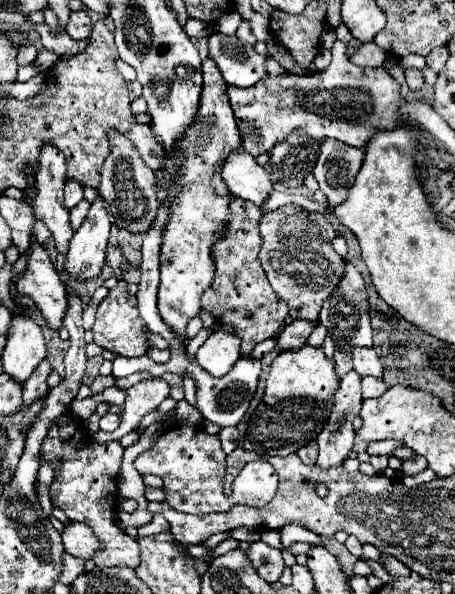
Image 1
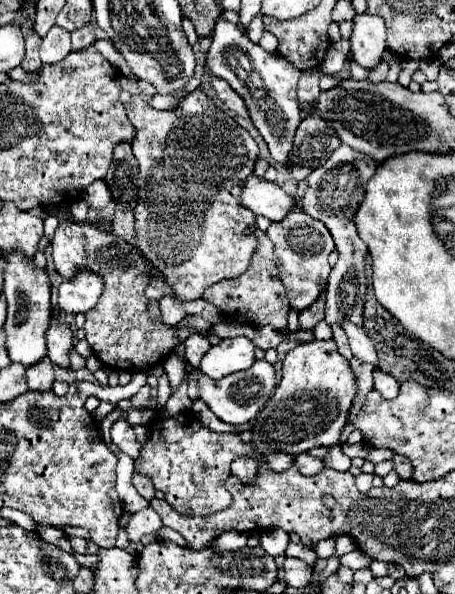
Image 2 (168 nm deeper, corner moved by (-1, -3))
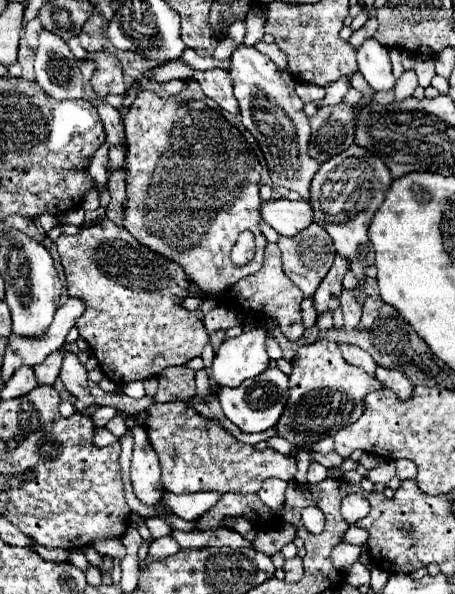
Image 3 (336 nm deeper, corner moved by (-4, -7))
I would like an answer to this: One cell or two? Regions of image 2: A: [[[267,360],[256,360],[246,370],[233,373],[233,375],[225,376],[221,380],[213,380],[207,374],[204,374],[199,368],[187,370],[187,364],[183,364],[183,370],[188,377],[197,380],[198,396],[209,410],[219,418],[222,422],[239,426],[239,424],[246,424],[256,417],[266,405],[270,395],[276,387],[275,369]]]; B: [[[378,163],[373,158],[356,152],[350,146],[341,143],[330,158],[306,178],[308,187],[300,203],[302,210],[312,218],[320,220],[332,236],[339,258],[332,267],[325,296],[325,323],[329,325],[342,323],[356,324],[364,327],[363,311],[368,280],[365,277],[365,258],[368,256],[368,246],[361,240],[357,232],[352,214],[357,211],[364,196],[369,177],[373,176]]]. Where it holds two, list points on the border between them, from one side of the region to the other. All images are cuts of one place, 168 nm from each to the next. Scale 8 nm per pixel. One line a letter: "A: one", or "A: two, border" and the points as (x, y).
A: one
B: one

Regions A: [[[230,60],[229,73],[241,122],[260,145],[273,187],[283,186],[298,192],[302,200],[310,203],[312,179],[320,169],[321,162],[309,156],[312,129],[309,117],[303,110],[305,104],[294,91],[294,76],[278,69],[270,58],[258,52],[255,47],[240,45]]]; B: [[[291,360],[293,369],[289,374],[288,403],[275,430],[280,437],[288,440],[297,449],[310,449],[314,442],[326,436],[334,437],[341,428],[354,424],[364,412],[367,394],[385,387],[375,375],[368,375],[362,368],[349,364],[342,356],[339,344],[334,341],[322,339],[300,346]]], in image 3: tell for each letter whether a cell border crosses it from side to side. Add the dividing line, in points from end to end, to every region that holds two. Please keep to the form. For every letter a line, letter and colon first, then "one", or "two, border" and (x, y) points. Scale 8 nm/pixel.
A: one
B: one

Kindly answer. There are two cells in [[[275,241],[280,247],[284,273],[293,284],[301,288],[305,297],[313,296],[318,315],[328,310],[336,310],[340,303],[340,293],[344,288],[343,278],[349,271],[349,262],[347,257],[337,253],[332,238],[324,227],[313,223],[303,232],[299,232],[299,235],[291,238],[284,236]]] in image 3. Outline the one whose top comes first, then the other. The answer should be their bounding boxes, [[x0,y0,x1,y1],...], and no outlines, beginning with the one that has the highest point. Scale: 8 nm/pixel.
[[275,223,337,297],[313,253,349,315]]

